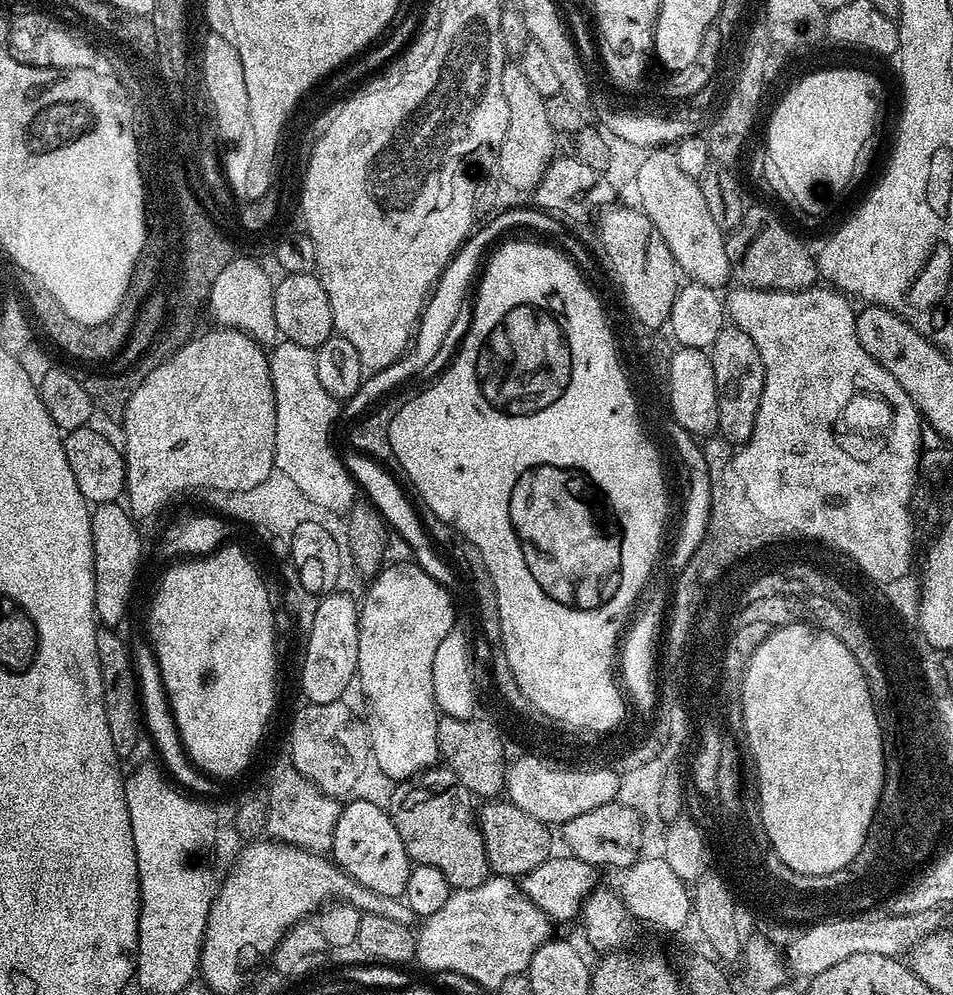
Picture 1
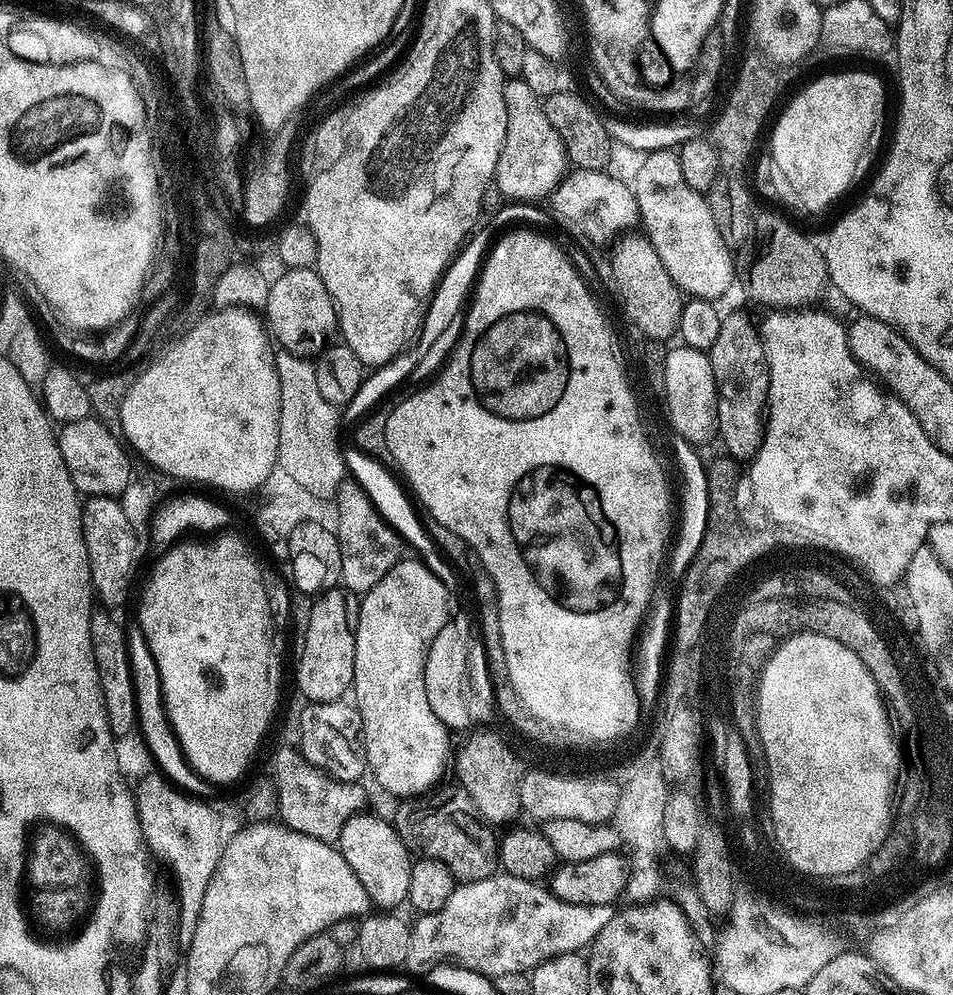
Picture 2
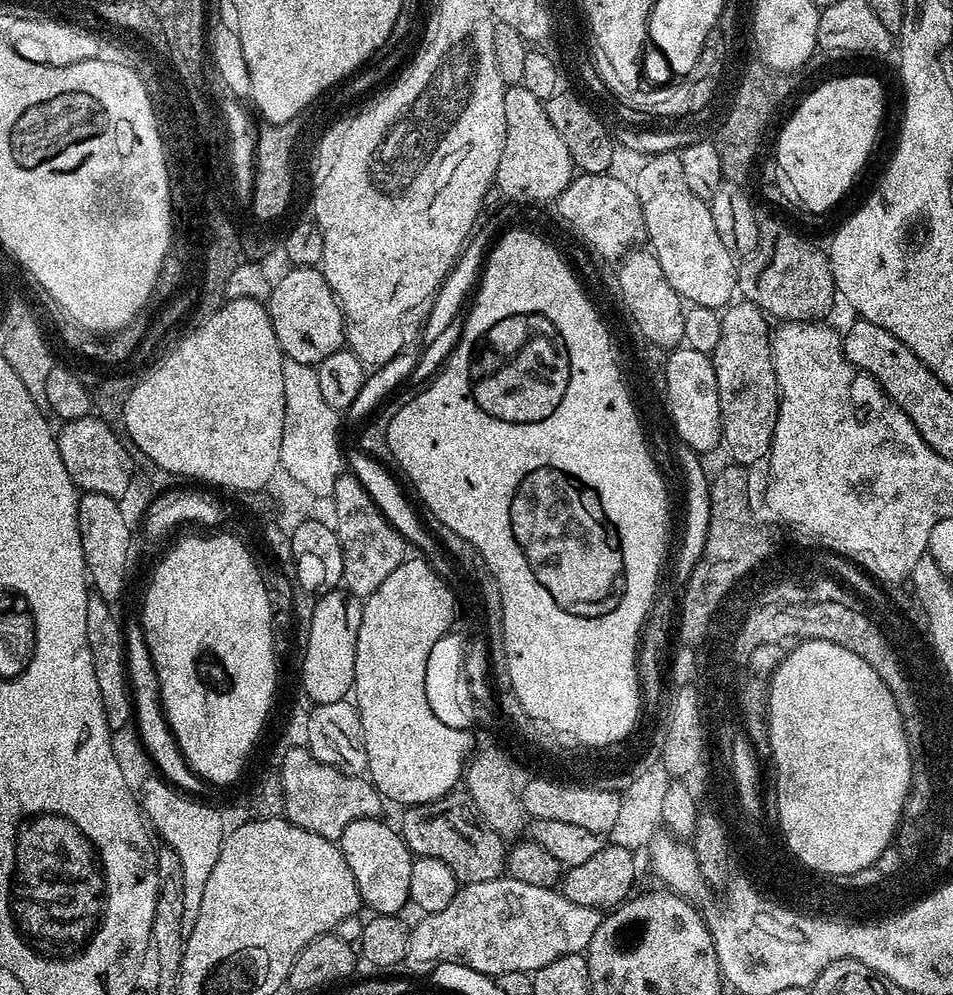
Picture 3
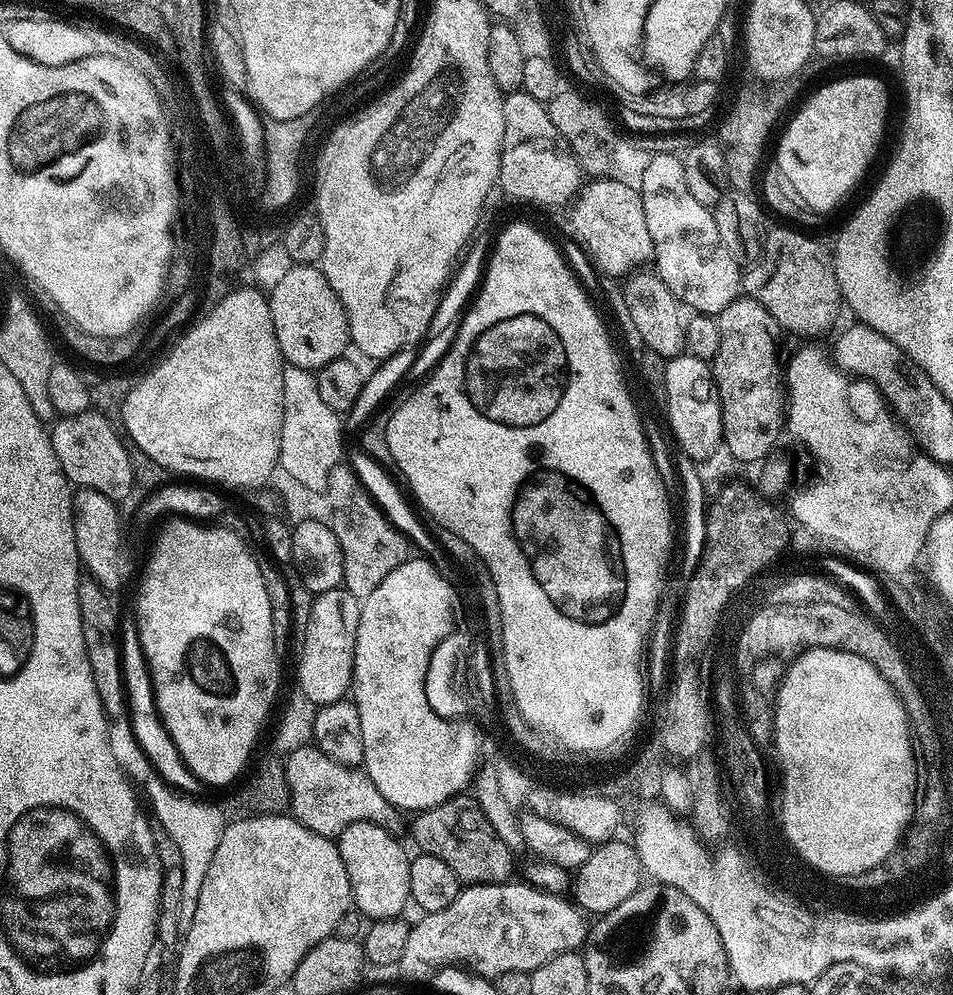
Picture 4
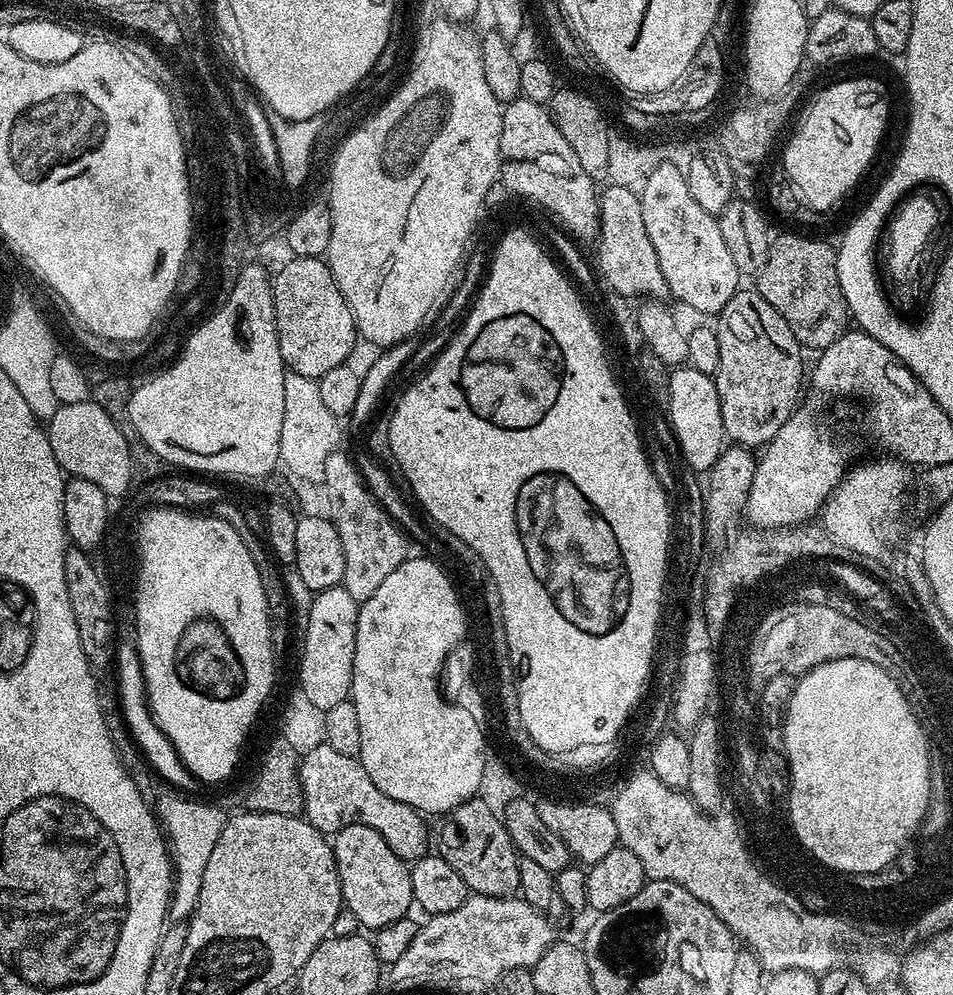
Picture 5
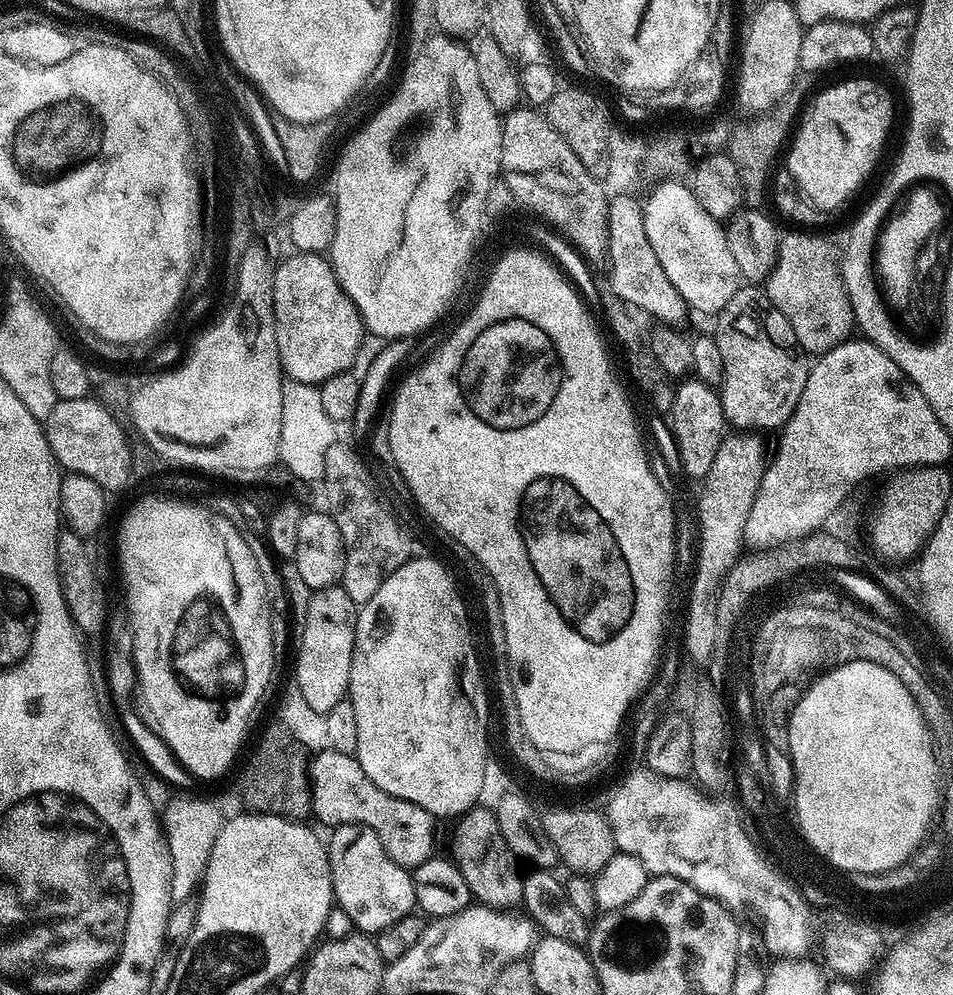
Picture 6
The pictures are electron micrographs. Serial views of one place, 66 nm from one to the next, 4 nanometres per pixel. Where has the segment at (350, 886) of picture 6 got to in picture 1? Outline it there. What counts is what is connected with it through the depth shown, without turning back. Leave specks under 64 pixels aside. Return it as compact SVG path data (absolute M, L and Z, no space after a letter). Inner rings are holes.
M349 799L349 804L345 803L340 809L338 826L334 826L331 859L347 876L366 886L366 890L403 897L412 864L406 854L406 846L402 846L402 838L398 838L391 815L385 809L383 812L372 800L354 799Z

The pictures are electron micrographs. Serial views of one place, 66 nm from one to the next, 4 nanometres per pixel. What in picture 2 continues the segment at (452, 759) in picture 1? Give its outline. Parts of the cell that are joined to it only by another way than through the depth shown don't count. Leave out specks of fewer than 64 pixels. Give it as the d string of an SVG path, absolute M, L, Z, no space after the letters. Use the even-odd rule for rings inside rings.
M472 730L464 737L460 749L455 749L454 764L456 760L456 776L459 787L464 789L466 795L474 802L476 811L489 825L497 826L506 820L512 820L521 815L522 809L517 799L517 771L512 756L505 751L504 744L500 742L499 731L478 732Z

